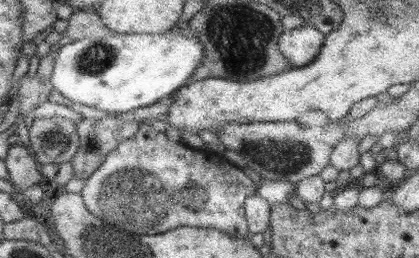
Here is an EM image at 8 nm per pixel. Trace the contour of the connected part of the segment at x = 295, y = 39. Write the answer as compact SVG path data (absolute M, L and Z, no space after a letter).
M304 24L296 29L283 30L279 40L280 51L292 67L308 65L320 53L326 36L312 25Z

